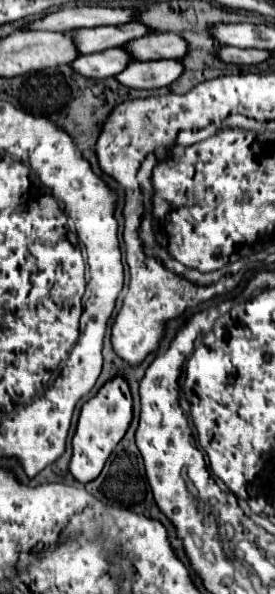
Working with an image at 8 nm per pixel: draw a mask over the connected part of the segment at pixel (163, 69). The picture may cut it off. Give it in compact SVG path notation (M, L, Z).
M174 59L130 61L130 65L116 75L116 79L132 89L160 89L176 81L182 71L182 63Z

